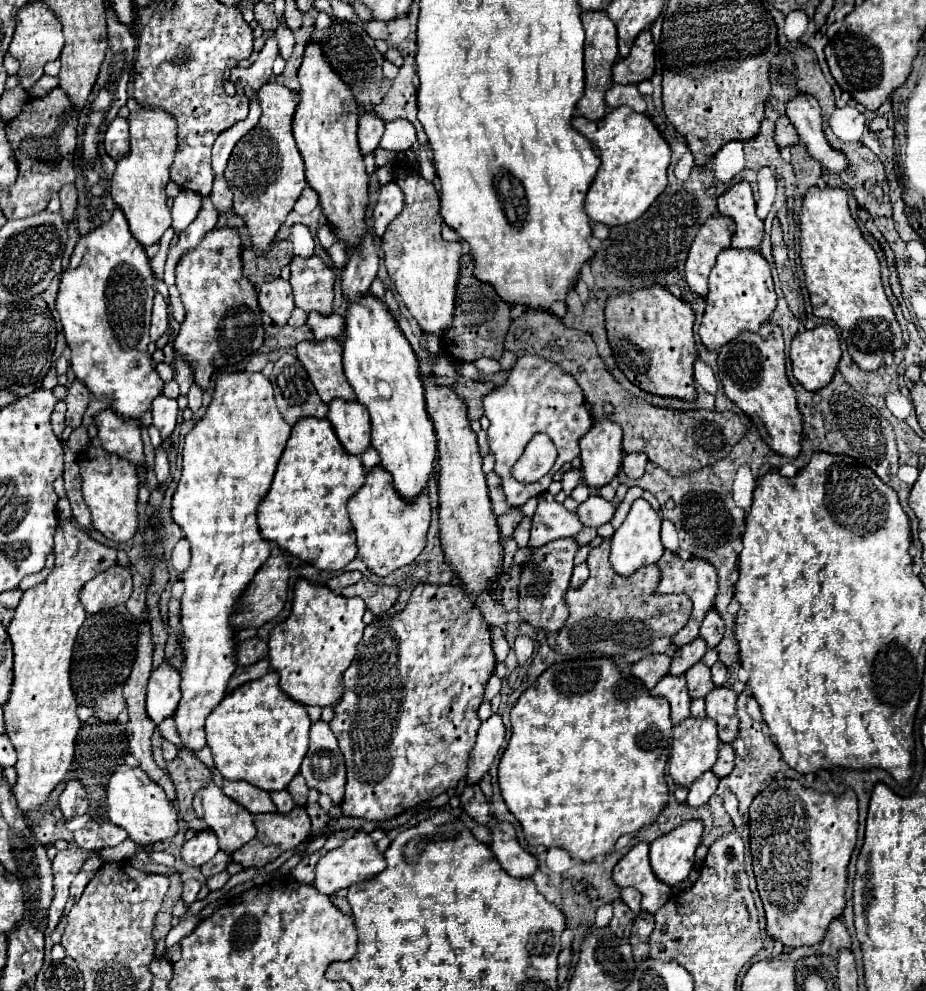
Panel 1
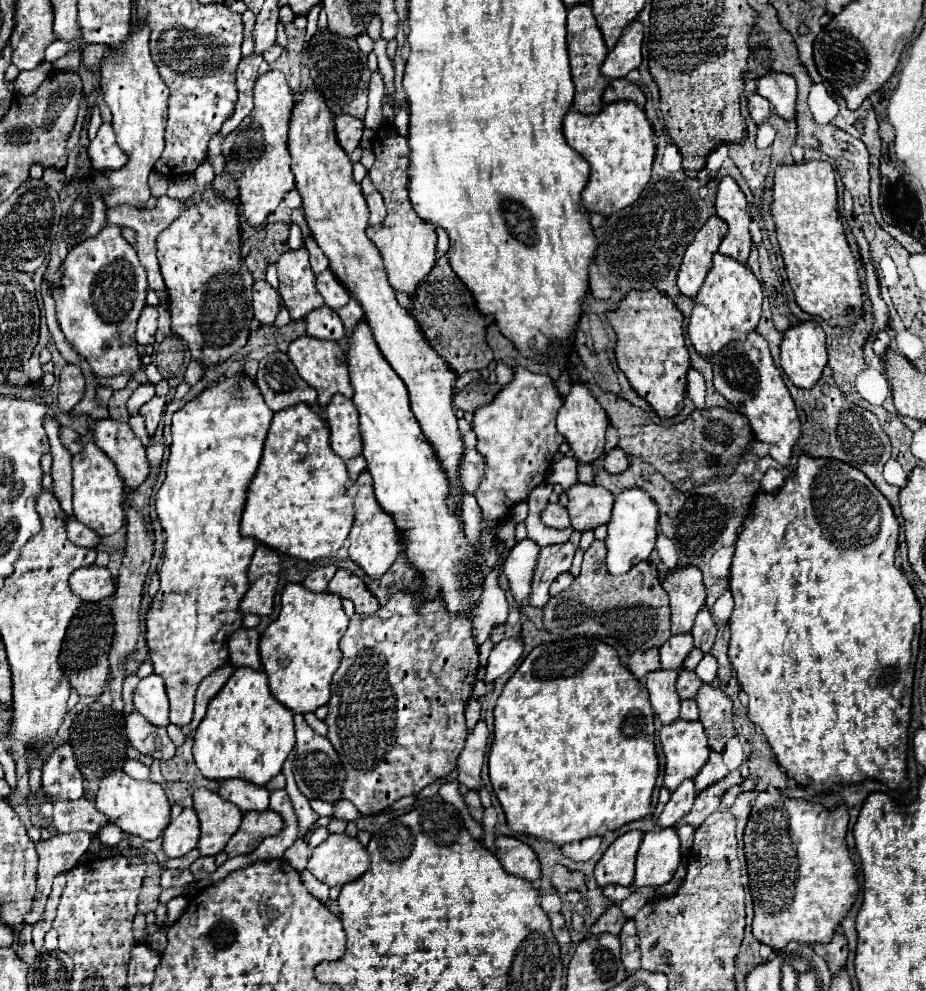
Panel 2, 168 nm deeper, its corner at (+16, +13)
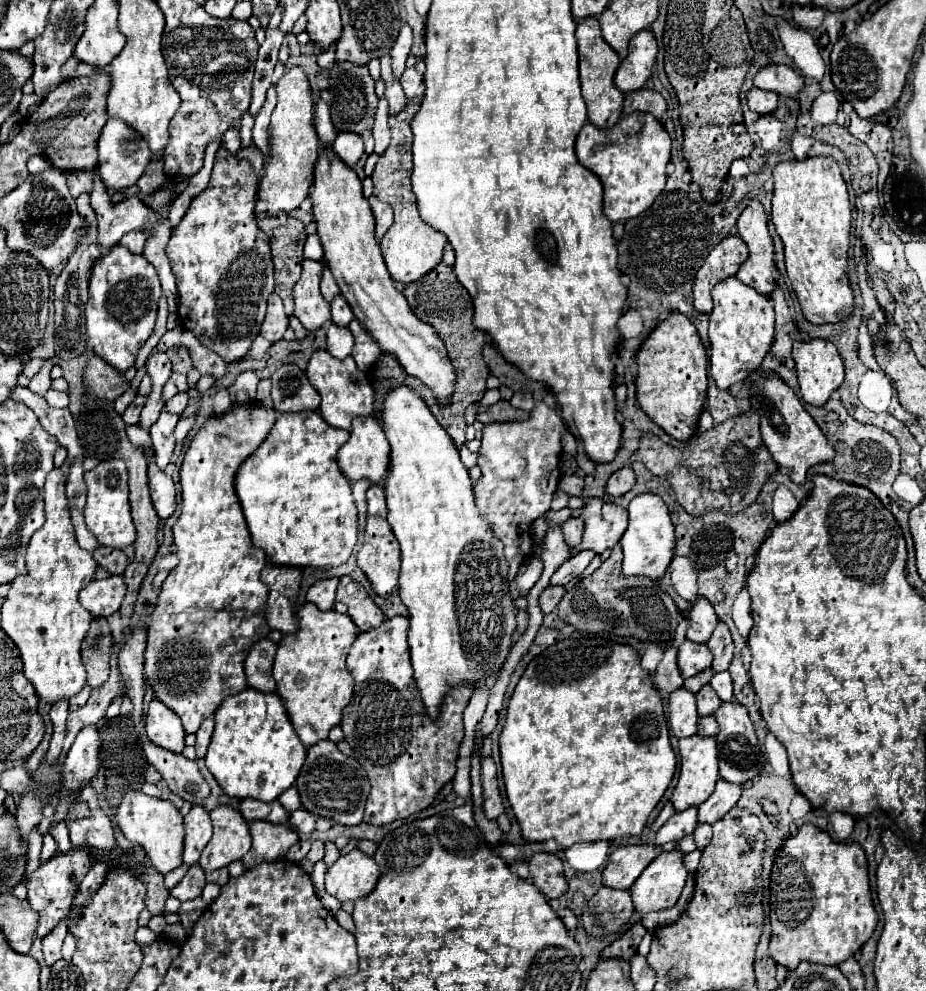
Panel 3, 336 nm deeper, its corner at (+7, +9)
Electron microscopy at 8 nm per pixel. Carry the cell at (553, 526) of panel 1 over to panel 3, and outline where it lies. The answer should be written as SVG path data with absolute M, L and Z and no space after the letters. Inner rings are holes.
M573 517L563 523L563 537L565 537L565 543L571 549L577 547L581 543L581 539L583 539L583 525L585 523L581 519L573 519Z

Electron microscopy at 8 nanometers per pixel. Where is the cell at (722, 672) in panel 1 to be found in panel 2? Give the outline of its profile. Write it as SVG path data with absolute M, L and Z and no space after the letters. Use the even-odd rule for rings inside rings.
M704 655L702 661L696 665L696 675L704 681L704 683L712 683L714 677L716 677L716 659L712 655Z

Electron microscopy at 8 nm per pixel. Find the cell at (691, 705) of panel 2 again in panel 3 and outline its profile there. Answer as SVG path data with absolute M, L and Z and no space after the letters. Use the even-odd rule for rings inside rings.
M713 715L699 719L699 731L697 731L697 733L699 733L701 737L715 737L717 731L719 731L719 727L717 727L717 721L715 721Z

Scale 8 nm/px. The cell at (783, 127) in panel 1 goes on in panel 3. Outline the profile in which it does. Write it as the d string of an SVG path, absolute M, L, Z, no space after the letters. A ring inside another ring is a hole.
M753 87L747 93L747 105L751 111L757 111L759 115L771 113L777 107L777 95L773 91L761 91L761 89Z

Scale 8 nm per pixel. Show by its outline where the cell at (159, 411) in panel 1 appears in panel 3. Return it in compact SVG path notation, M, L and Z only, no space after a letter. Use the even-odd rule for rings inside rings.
M165 409L161 411L161 417L157 419L157 423L149 429L151 437L153 437L153 447L155 447L155 463L161 471L167 469L167 465L171 463L171 455L173 455L173 449L175 449L175 425L179 421L179 415L173 415L173 413L167 413Z

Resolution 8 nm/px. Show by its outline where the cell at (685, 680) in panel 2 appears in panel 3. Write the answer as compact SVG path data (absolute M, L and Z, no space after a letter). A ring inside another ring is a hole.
M705 685L699 693L697 693L697 709L699 715L713 715L717 711L717 707L721 707L721 699L717 697L717 693L711 689L711 685Z

